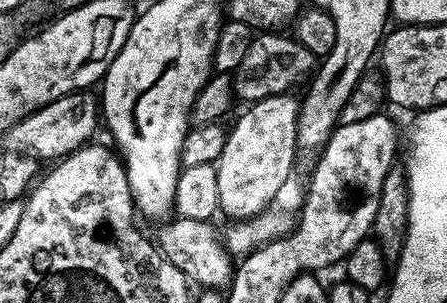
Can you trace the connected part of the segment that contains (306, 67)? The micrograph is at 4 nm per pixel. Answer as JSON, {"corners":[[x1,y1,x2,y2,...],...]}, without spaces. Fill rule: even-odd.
{"corners":[[266,31,257,34,253,43,249,45,243,62,232,75,234,94,240,101,253,103,264,100,271,95,291,92,294,85,300,82,303,84,313,72,316,65,314,53,308,51,294,38,282,36,286,35]]}

